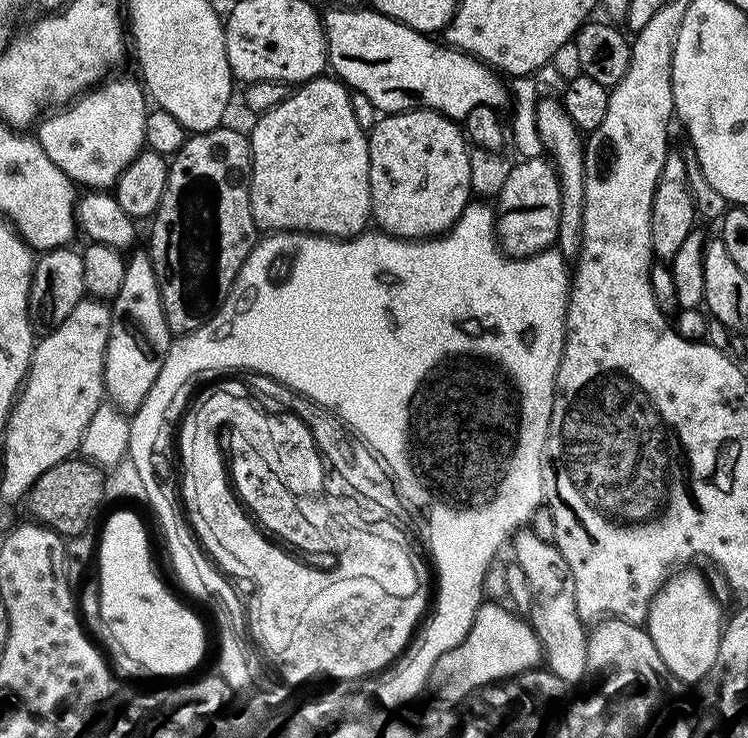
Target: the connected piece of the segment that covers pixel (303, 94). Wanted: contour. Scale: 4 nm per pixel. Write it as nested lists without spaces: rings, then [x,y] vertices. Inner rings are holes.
[[[331,75],[315,76],[312,80],[289,91],[288,97],[274,110],[259,113],[256,125],[250,131],[252,141],[252,177],[248,180],[250,210],[257,229],[265,233],[273,232],[311,232],[314,236],[330,236],[338,240],[350,240],[369,227],[372,220],[372,199],[370,198],[370,154],[368,153],[368,132],[354,118],[354,108],[350,105],[351,91],[339,79]]]

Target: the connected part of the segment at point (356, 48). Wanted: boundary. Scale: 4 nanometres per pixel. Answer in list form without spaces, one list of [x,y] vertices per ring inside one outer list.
[[[371,7],[332,8],[328,13],[326,11],[323,13],[322,19],[328,43],[328,68],[351,91],[364,94],[373,103],[377,113],[411,112],[417,106],[423,105],[425,108],[431,108],[433,112],[441,112],[444,116],[460,122],[475,108],[500,110],[503,109],[504,103],[506,105],[509,103],[509,89],[489,65],[443,43],[432,44],[431,35],[415,32],[410,26],[392,20]]]

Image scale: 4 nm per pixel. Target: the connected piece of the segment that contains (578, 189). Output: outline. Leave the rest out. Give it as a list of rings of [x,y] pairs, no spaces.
[[[555,95],[540,98],[537,102],[536,116],[537,128],[544,152],[556,165],[556,173],[560,182],[562,194],[562,210],[558,222],[558,238],[556,239],[555,251],[562,253],[565,261],[576,262],[580,259],[582,250],[582,210],[586,206],[586,170],[584,169],[584,145],[585,137],[579,128],[574,126],[570,114],[564,109],[563,99]]]

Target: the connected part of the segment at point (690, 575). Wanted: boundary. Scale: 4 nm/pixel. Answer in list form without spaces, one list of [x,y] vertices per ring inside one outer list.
[[[677,570],[668,577],[667,582],[656,591],[655,598],[648,607],[646,631],[654,642],[654,650],[666,662],[670,674],[674,674],[681,682],[689,686],[695,686],[704,675],[711,673],[716,668],[718,658],[718,646],[720,645],[720,633],[724,631],[726,612],[720,609],[708,580],[700,572],[688,572],[692,570]]]

